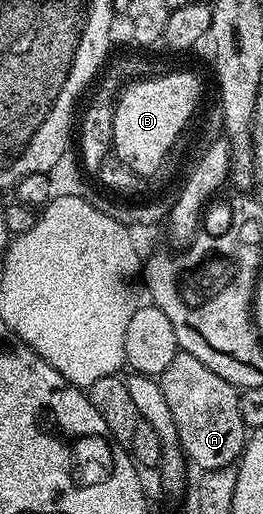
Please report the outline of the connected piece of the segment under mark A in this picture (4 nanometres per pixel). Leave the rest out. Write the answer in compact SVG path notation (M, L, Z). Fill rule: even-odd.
M179 350L166 366L158 382L162 393L166 393L166 402L170 404L170 414L174 416L174 425L178 429L180 438L180 449L184 452L187 462L200 467L201 472L231 467L244 454L246 442L246 428L242 421L242 415L238 413L238 405L231 398L228 400L227 391L230 391L230 384L218 377L209 367L204 367L198 357L190 357L190 353ZM204 403L209 411L204 411Z

